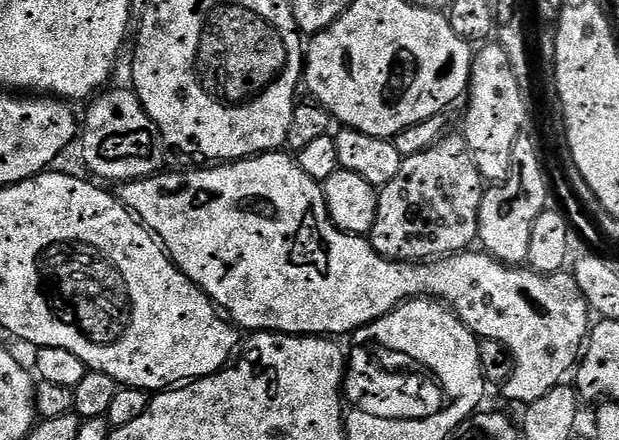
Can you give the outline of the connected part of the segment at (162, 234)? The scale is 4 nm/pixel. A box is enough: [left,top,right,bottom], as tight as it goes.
[118,151,590,407]

